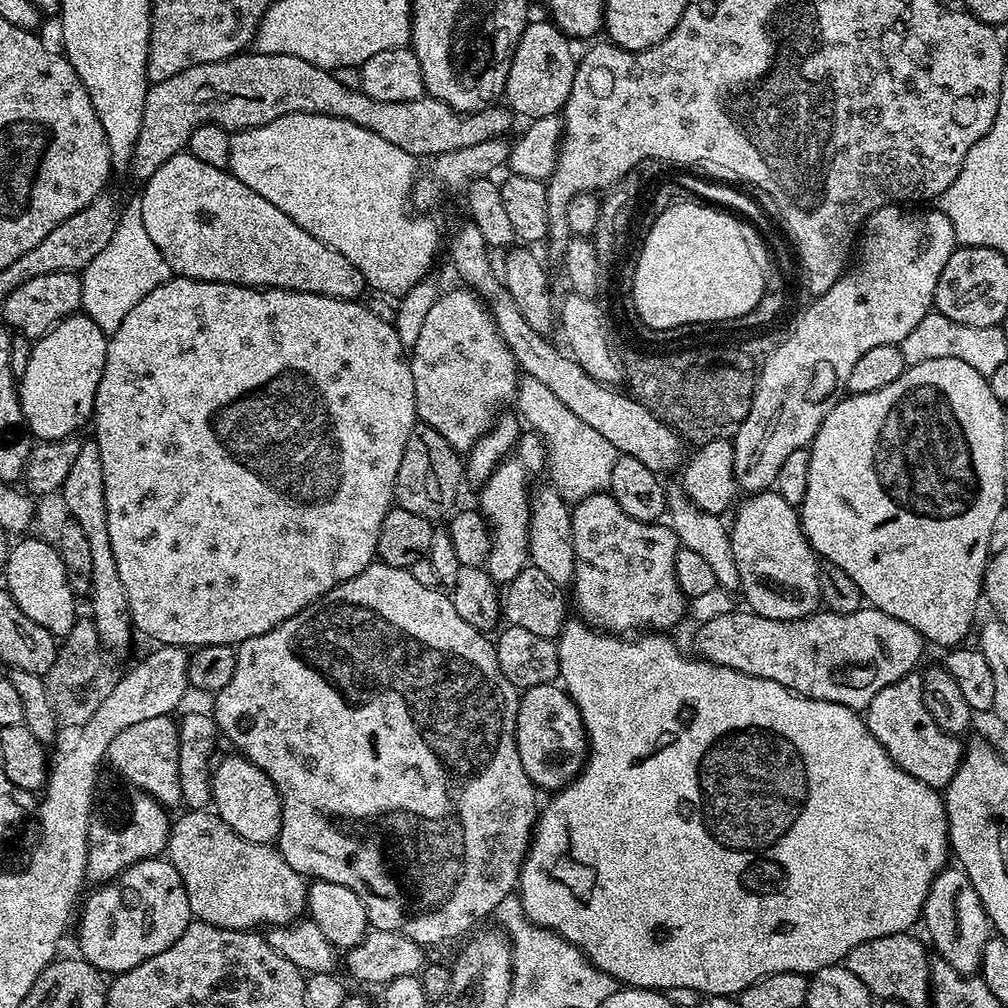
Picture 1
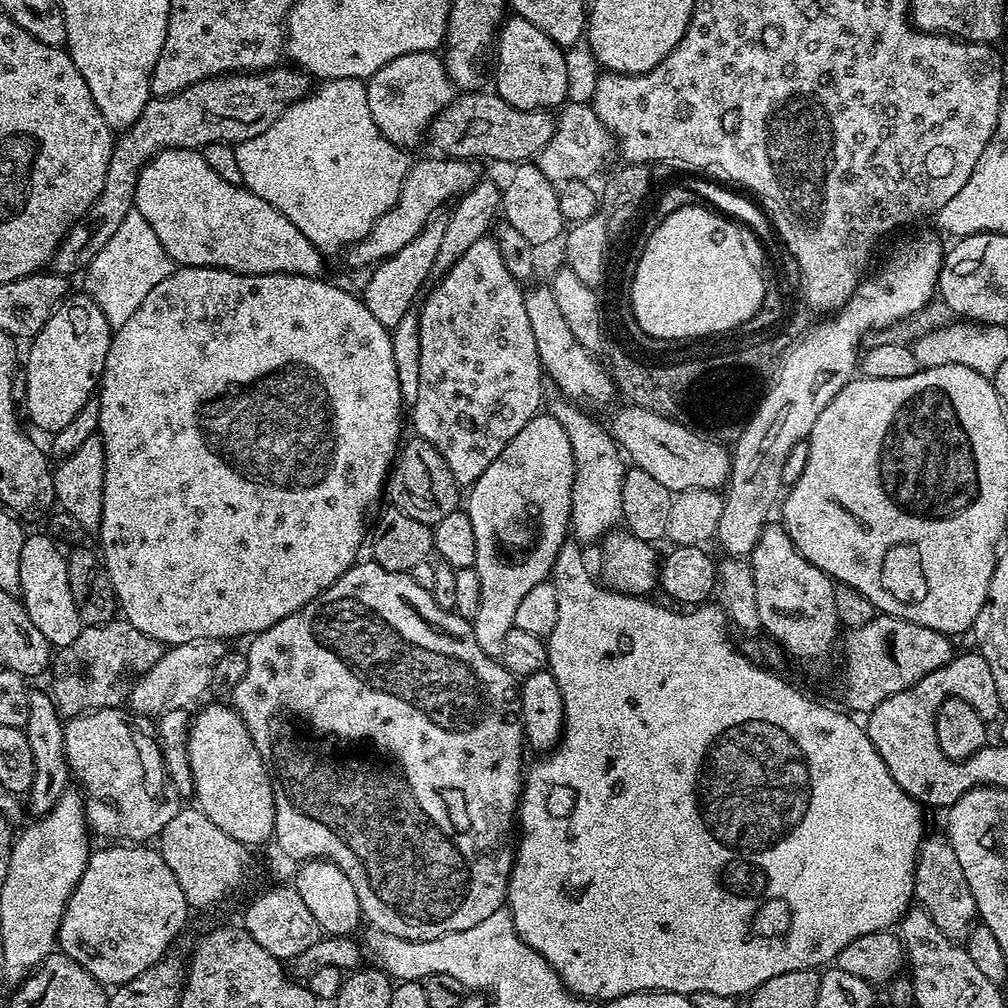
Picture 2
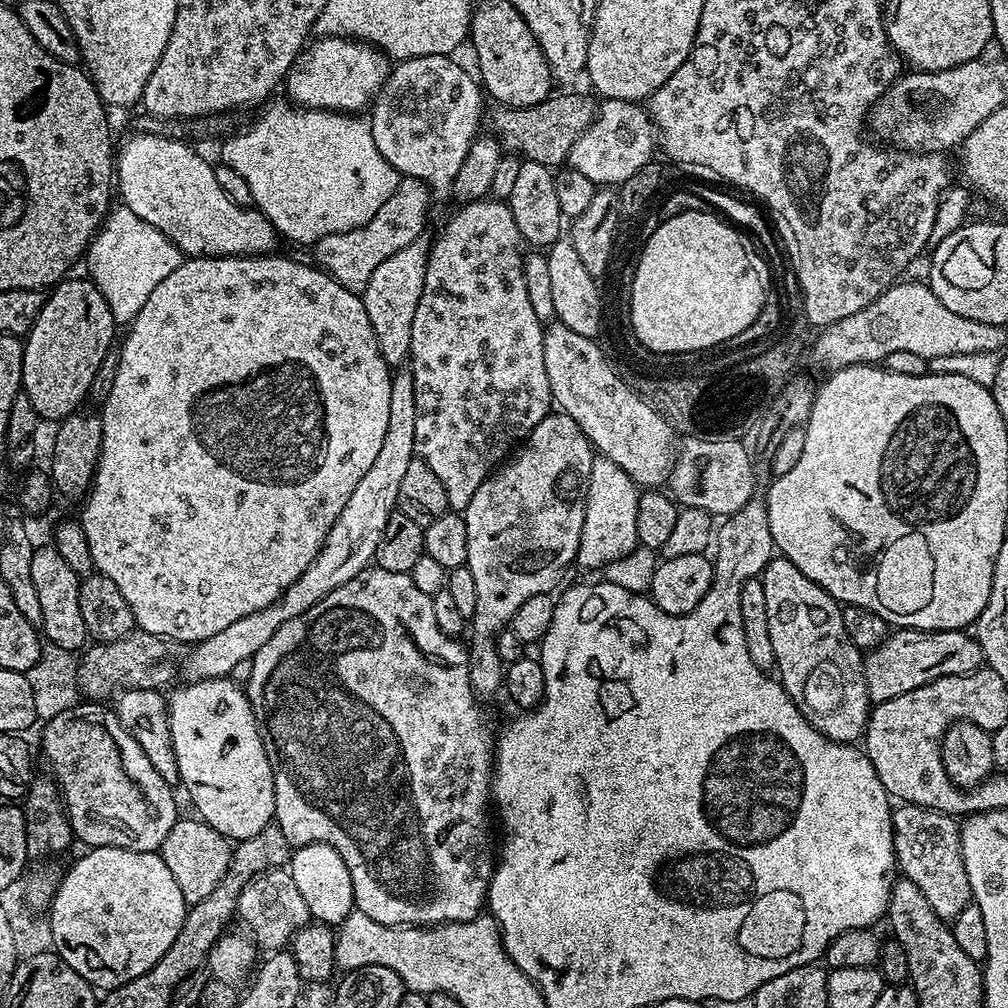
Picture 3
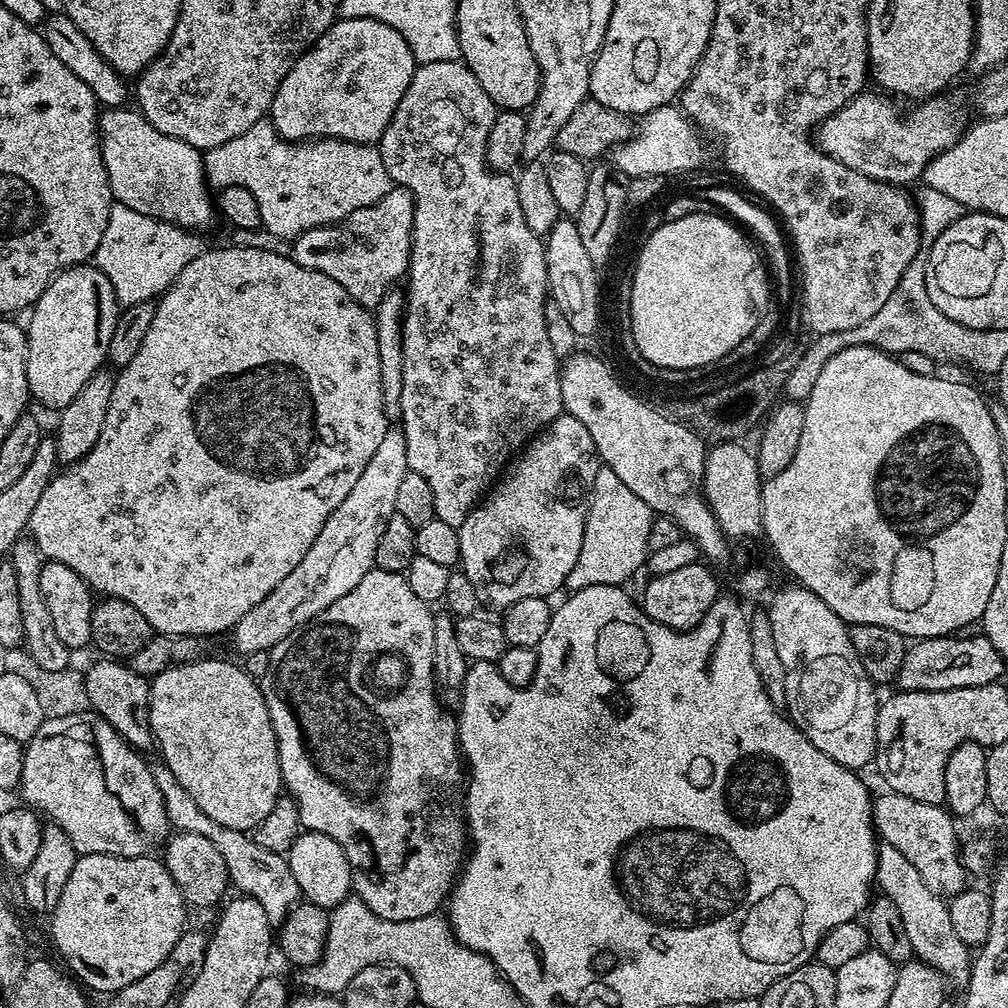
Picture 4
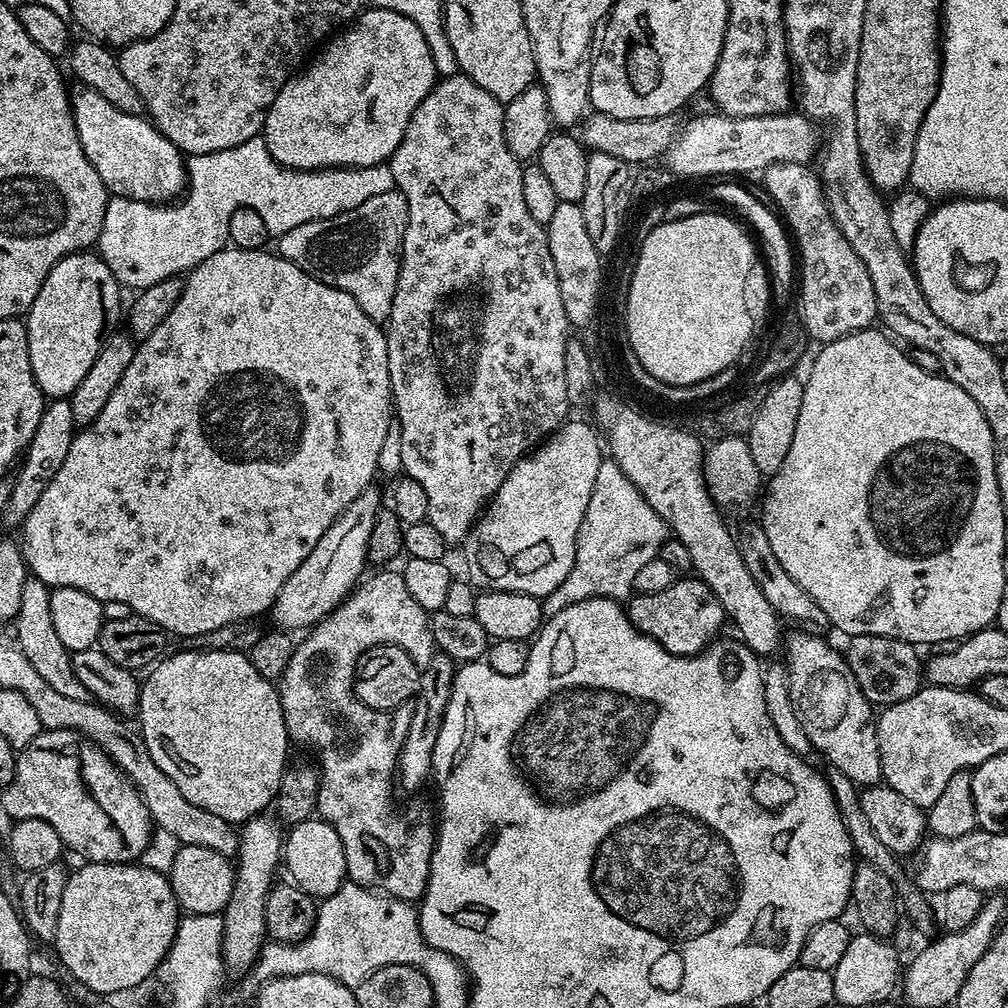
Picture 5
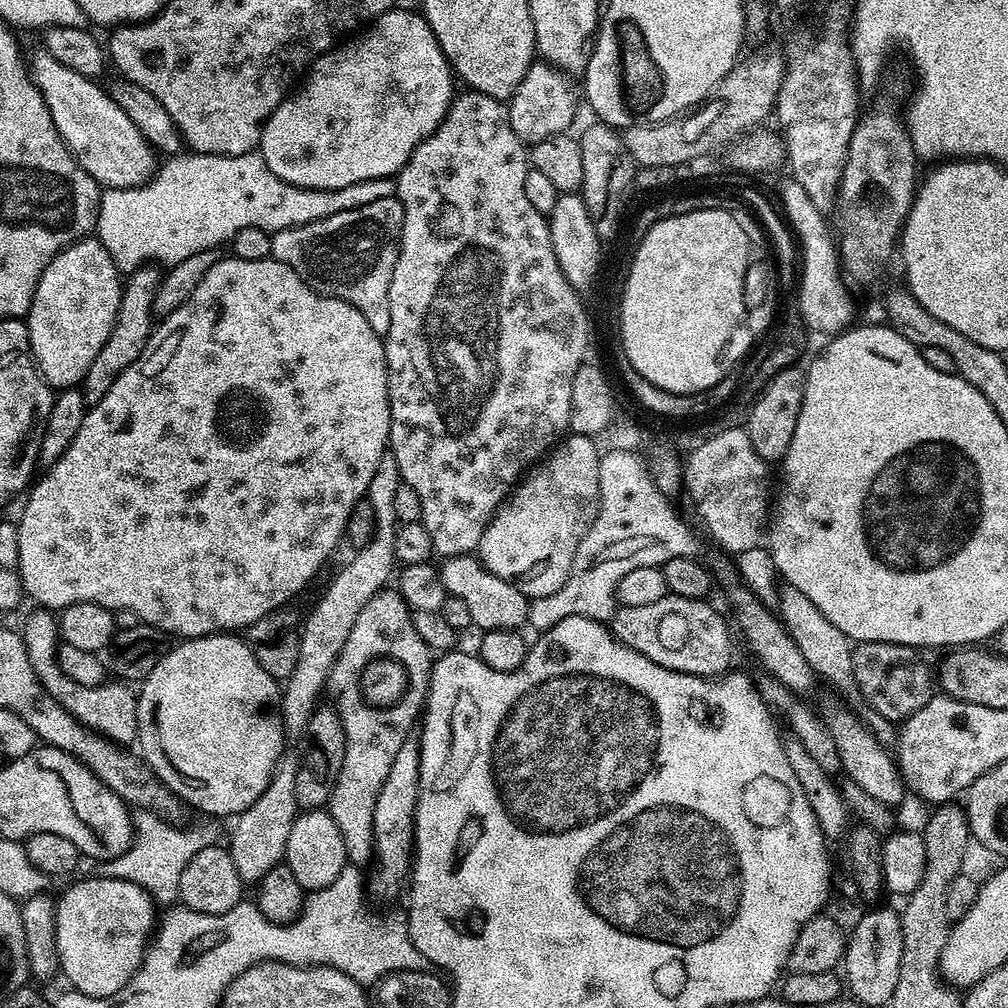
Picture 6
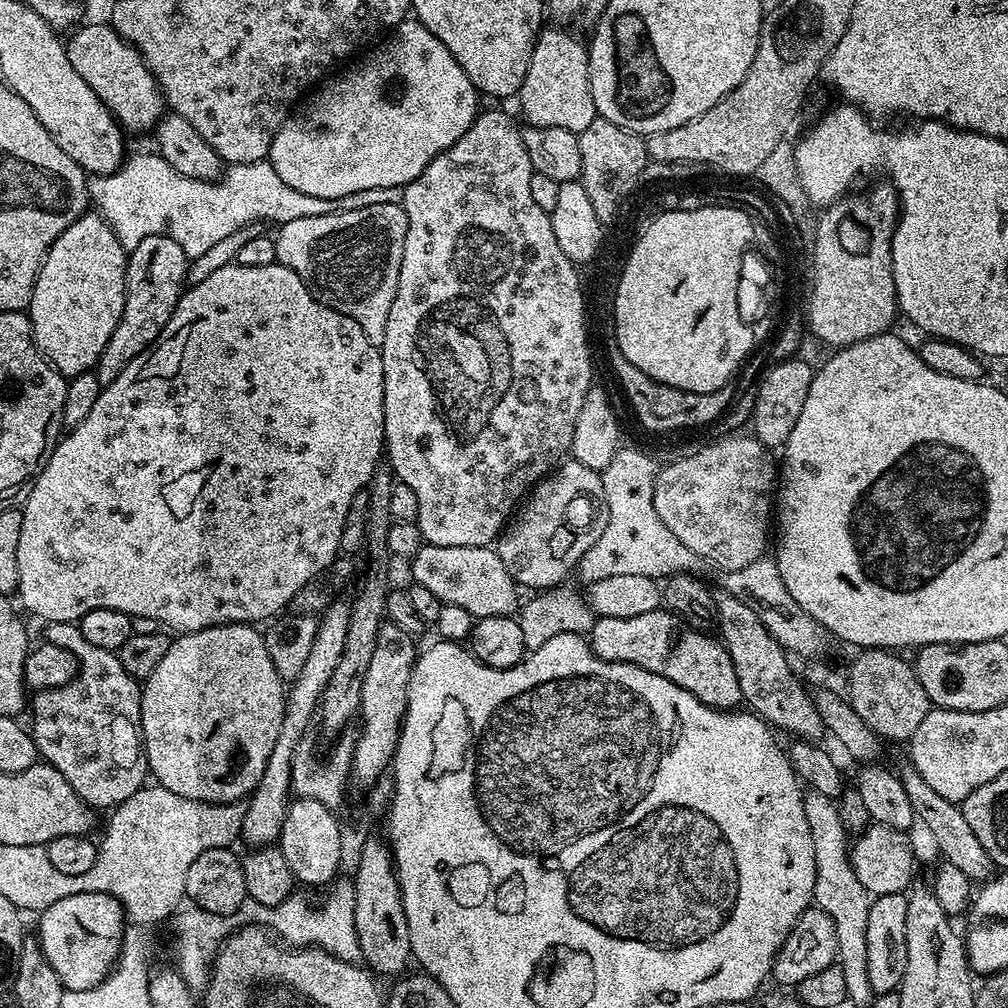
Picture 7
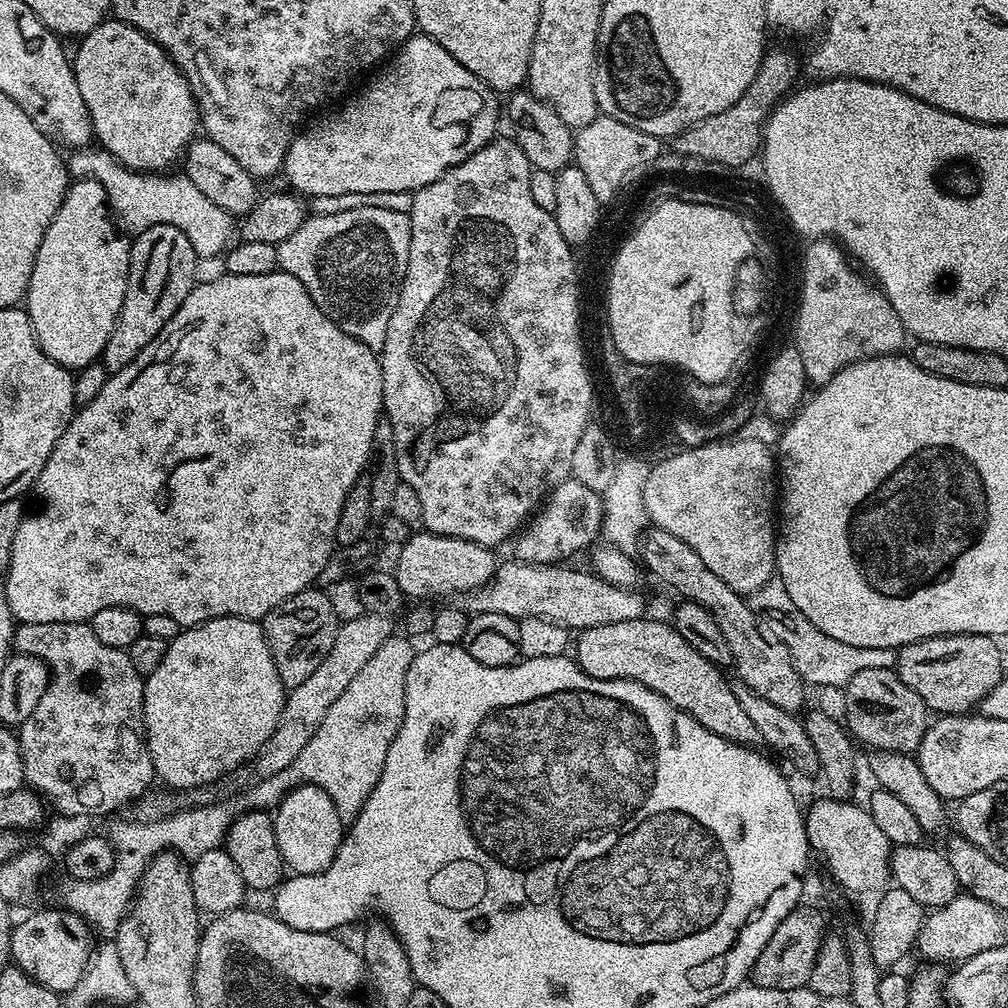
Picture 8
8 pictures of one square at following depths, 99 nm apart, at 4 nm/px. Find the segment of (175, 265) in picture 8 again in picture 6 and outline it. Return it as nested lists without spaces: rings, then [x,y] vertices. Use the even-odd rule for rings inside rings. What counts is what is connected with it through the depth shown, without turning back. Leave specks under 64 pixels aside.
[[[145,266],[131,273],[123,281],[114,330],[110,330],[110,338],[106,338],[102,350],[98,350],[94,362],[90,362],[90,370],[86,370],[84,375],[82,391],[89,405],[97,404],[99,400],[106,398],[106,390],[110,390],[110,386],[114,386],[116,379],[144,352],[154,327],[152,307],[161,275],[159,267]]]

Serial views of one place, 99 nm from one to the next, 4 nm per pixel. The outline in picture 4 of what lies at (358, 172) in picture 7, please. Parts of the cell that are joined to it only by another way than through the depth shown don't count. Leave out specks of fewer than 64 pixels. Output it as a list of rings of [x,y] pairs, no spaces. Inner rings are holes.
[[[337,18],[302,53],[298,62],[290,66],[290,74],[282,78],[270,109],[272,125],[282,139],[293,142],[331,138],[375,145],[382,138],[386,126],[390,126],[390,118],[394,118],[394,110],[398,102],[402,102],[402,94],[406,94],[417,67],[410,46],[406,46],[406,38],[402,38],[394,26],[386,26],[386,22],[378,22],[374,18]]]

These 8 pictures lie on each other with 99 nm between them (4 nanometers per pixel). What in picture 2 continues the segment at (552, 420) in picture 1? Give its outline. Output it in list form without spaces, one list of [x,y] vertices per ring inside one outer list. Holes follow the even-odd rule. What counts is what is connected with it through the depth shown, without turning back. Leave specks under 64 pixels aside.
[[[559,398],[552,404],[550,415],[562,422],[574,450],[576,477],[572,487],[571,531],[581,545],[587,546],[608,535],[623,521],[622,482],[626,471],[626,460],[621,447],[616,443],[605,425],[598,424],[587,416],[583,407]]]

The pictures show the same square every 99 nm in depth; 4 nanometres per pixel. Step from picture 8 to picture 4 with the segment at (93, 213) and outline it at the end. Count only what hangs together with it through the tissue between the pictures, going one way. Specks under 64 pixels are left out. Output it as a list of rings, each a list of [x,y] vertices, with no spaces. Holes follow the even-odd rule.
[[[91,263],[76,264],[59,272],[46,286],[46,290],[38,298],[38,302],[30,309],[26,335],[28,337],[28,357],[26,358],[26,378],[31,399],[36,400],[44,408],[59,410],[74,402],[78,390],[90,382],[95,372],[105,367],[110,346],[110,334],[114,334],[114,322],[118,315],[118,301],[114,294],[114,286],[110,286],[110,278],[102,274],[102,270]]]

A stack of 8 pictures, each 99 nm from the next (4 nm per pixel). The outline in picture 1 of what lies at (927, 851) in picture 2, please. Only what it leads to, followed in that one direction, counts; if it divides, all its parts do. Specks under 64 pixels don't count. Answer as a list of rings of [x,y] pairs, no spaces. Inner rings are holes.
[[[945,866],[934,878],[928,888],[926,902],[922,913],[922,928],[928,931],[927,939],[932,939],[931,947],[936,947],[935,955],[944,960],[954,970],[964,976],[979,973],[982,962],[982,950],[986,950],[986,942],[993,939],[994,929],[986,910],[982,906],[982,898],[978,898],[978,890],[970,882],[970,878],[959,866]]]

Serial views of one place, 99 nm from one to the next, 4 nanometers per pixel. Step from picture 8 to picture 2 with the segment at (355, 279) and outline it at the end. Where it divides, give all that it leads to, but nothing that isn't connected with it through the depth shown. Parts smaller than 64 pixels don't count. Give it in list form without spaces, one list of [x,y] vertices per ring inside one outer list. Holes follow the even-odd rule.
[[[435,158],[436,160],[420,160],[411,165],[402,182],[402,190],[398,194],[398,202],[374,222],[368,234],[347,249],[348,264],[352,268],[376,266],[381,261],[402,250],[415,235],[419,234],[427,220],[441,211],[447,200],[455,201],[464,195],[482,179],[481,165],[470,160],[453,160],[451,158]]]

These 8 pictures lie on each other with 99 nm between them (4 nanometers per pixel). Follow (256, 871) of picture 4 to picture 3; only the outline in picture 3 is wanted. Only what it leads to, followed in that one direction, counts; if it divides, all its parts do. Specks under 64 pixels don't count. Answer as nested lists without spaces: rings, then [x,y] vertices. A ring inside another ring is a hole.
[[[271,868],[268,872],[260,872],[242,890],[236,907],[239,919],[244,919],[257,949],[271,954],[284,950],[292,943],[292,937],[310,922],[306,901],[298,886],[294,886],[291,871],[284,868]]]

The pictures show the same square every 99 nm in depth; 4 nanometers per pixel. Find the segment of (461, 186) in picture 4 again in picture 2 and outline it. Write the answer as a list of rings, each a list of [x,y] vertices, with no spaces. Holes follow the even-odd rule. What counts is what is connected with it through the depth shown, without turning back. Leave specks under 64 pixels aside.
[[[419,52],[418,54],[402,54],[402,58],[394,58],[394,62],[386,62],[382,70],[368,77],[368,101],[370,114],[382,133],[391,144],[397,148],[412,150],[420,140],[420,131],[427,129],[435,120],[438,113],[452,103],[454,99],[454,85],[448,72],[444,69],[444,61],[436,52]],[[485,238],[474,242],[474,246],[470,246],[470,250],[466,250],[466,254],[462,254],[462,258],[458,258],[458,262],[454,262],[450,271],[443,273],[439,279],[440,285],[425,298],[424,309],[419,309],[418,312],[422,338],[422,363],[418,381],[418,402],[410,406],[410,412],[412,412],[412,424],[416,427],[415,435],[430,442],[430,446],[434,446],[434,450],[438,450],[442,458],[446,458],[446,466],[450,466],[450,474],[454,474],[457,484],[471,486],[478,478],[482,478],[482,470],[486,470],[486,466],[490,466],[490,462],[494,462],[494,458],[498,458],[498,454],[506,450],[510,438],[514,438],[514,434],[518,434],[518,430],[522,430],[522,426],[526,426],[526,422],[530,422],[530,418],[534,418],[541,411],[540,399],[544,396],[546,377],[538,358],[534,333],[530,330],[530,317],[526,314],[525,289],[521,281],[516,280],[514,274],[510,274],[510,270],[506,268],[506,262],[502,260],[495,239]]]

